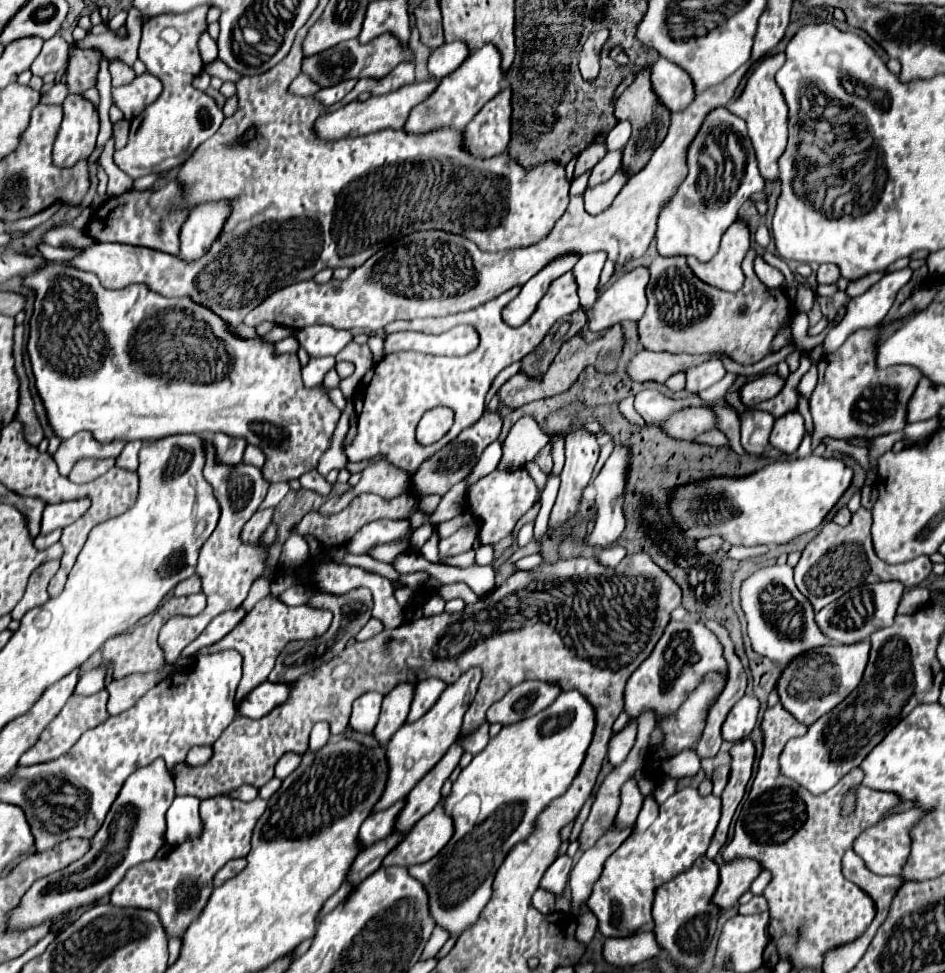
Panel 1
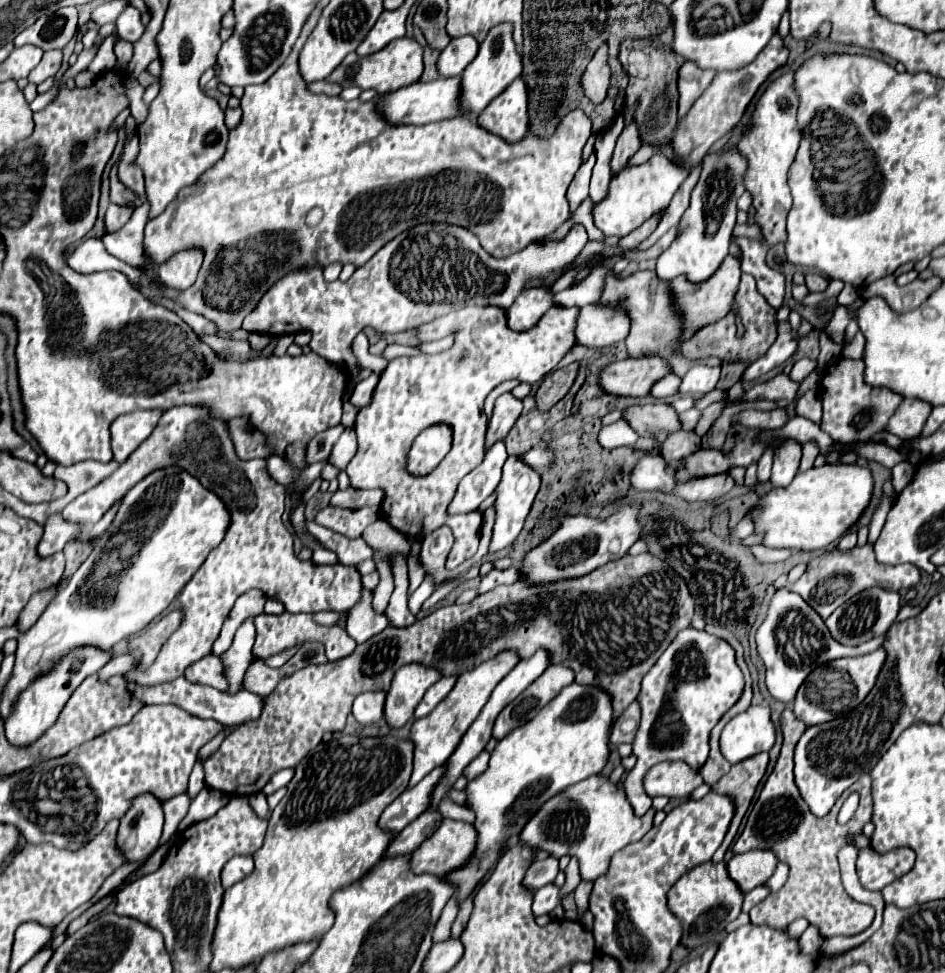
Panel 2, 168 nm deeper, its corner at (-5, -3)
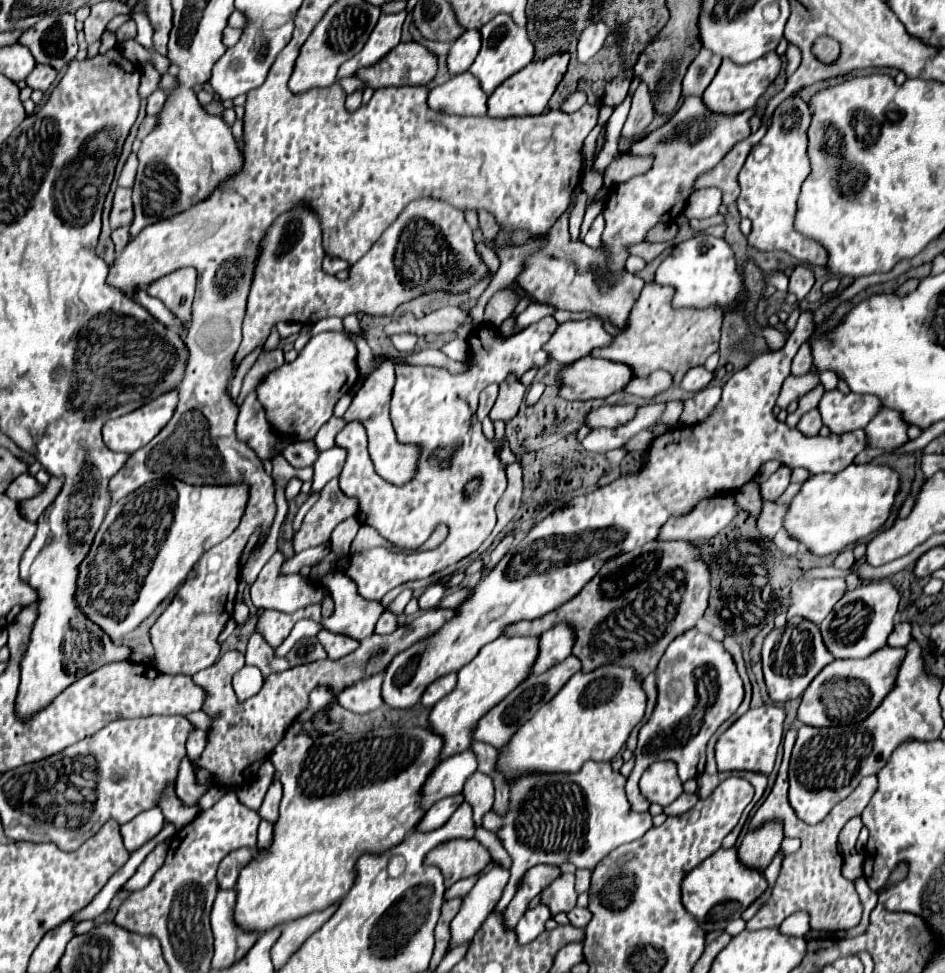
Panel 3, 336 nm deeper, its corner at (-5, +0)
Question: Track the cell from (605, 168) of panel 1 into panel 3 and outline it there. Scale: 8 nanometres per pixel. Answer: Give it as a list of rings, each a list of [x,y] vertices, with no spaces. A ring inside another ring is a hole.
[[[641,82],[633,94],[633,104],[631,104],[627,122],[623,126],[623,136],[631,138],[631,140],[641,138],[643,134],[647,134],[647,126],[651,124],[653,116],[655,116],[655,108],[653,108],[651,92],[649,92],[647,84]]]

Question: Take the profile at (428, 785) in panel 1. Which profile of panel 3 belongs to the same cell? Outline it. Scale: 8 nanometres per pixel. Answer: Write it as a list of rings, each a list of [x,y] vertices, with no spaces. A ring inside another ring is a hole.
[[[559,622],[557,626],[543,632],[539,644],[539,658],[535,660],[535,670],[531,670],[531,674],[543,674],[557,662],[571,656],[573,644],[575,644],[575,632],[567,622]]]

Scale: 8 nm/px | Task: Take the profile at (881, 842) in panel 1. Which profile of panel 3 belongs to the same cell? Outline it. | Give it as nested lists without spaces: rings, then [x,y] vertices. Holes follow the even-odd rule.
[[[861,854],[847,856],[845,864],[843,864],[843,876],[847,880],[857,880],[861,876],[861,864],[863,864],[863,856]]]

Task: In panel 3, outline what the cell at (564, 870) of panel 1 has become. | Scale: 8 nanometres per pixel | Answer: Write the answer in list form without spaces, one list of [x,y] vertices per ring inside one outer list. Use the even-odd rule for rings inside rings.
[[[537,906],[533,910],[527,910],[523,914],[523,918],[519,920],[519,924],[515,926],[517,944],[525,946],[525,944],[533,942],[545,930],[545,922],[549,918],[551,918],[551,914],[549,914],[549,910],[545,906]]]

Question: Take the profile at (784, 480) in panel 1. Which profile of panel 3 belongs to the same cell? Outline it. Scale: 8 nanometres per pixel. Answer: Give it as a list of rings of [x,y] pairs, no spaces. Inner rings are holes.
[[[851,464],[839,474],[817,474],[793,498],[783,528],[817,556],[839,554],[887,522],[897,490],[899,474],[883,464]]]

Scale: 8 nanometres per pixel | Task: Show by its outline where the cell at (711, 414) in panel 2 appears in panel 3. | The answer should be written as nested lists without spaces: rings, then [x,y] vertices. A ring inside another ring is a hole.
[[[803,374],[803,376],[789,376],[785,382],[783,382],[783,388],[781,388],[781,394],[777,398],[777,406],[783,410],[789,406],[789,402],[793,400],[799,400],[801,396],[805,396],[807,392],[811,392],[813,388],[817,388],[821,382],[819,382],[819,376],[817,374]]]

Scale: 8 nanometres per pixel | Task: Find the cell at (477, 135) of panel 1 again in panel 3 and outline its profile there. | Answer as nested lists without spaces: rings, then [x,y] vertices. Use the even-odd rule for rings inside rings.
[[[553,54],[545,60],[537,60],[527,64],[523,70],[519,70],[519,74],[513,74],[511,78],[507,78],[507,82],[499,84],[495,88],[495,92],[489,96],[487,102],[487,114],[491,118],[511,118],[511,116],[537,116],[543,110],[547,110],[547,102],[553,96],[557,84],[561,82],[563,74],[567,72],[567,64],[569,64],[569,54]]]

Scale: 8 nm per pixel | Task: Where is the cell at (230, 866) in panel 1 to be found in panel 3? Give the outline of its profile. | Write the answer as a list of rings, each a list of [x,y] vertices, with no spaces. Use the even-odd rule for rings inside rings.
[[[239,848],[235,852],[229,852],[221,864],[219,864],[219,870],[217,870],[217,882],[221,888],[233,888],[237,878],[239,878],[239,872],[243,866],[247,866],[251,862],[251,858],[255,856],[253,848]]]

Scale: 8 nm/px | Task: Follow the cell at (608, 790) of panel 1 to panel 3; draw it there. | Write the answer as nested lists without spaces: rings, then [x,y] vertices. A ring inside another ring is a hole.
[[[561,874],[557,880],[553,880],[543,892],[541,892],[541,904],[545,904],[551,912],[551,916],[559,912],[571,912],[577,902],[577,892],[573,888],[575,874]]]

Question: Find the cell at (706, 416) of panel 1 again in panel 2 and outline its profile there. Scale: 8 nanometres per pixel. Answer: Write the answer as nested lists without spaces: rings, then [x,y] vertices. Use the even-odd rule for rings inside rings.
[[[651,403],[651,405],[633,405],[625,409],[623,417],[631,421],[631,427],[641,437],[651,437],[663,443],[671,433],[681,429],[681,421],[677,411],[667,403]]]

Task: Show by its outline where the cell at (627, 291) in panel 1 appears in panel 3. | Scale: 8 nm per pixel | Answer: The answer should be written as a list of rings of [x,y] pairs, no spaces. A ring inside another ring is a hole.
[[[599,318],[565,322],[555,330],[555,334],[543,346],[543,350],[547,352],[549,360],[567,364],[567,362],[575,362],[575,358],[587,356],[593,348],[607,346],[611,338],[613,336],[603,330],[603,324]]]

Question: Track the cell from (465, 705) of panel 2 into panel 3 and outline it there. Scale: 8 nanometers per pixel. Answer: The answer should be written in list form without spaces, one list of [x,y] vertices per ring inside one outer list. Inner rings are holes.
[[[513,636],[497,638],[495,642],[483,646],[483,650],[457,672],[457,686],[447,694],[431,712],[431,730],[445,740],[441,760],[463,752],[471,744],[471,726],[479,722],[491,706],[499,704],[509,692],[513,692],[523,680],[529,678],[531,668],[539,654],[539,638],[535,636]]]

